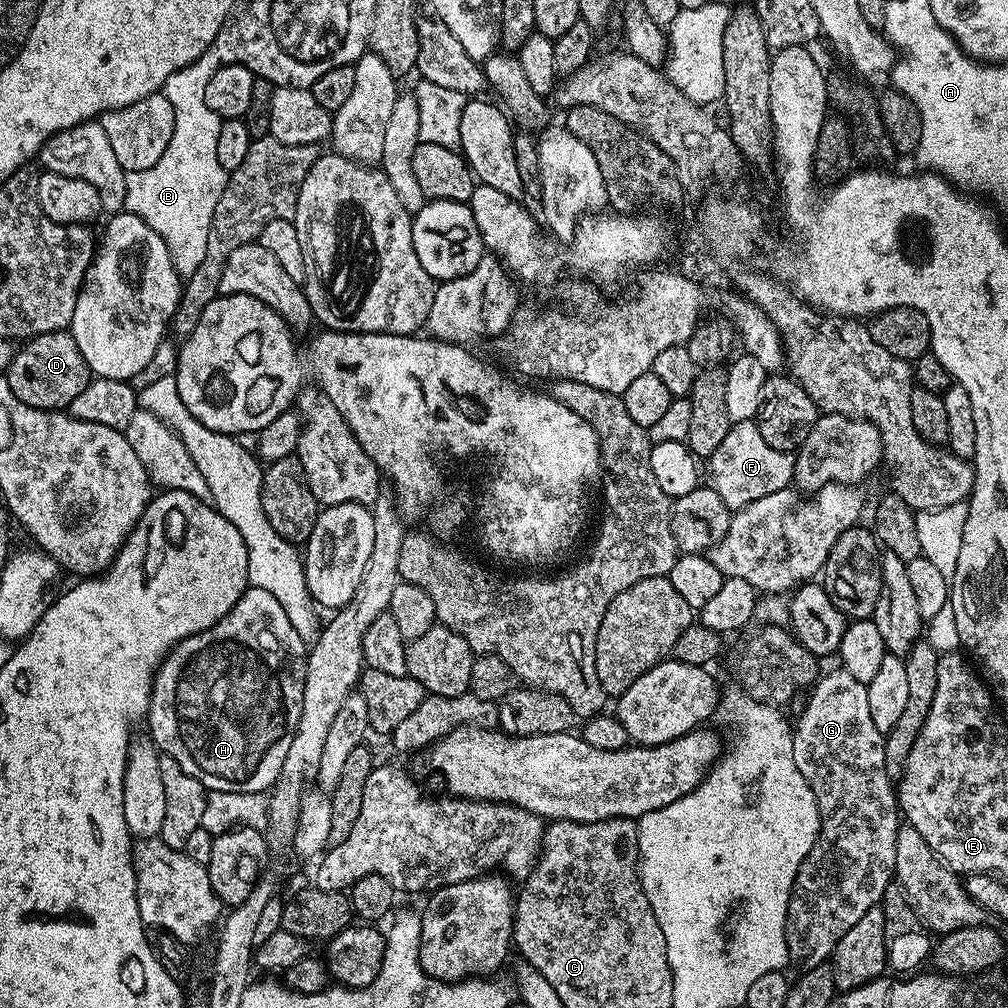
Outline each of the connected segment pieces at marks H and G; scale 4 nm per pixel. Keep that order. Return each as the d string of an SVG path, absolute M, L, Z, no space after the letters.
M250 586L242 594L240 601L214 627L198 632L194 636L187 636L161 660L152 681L152 695L146 709L148 728L152 731L149 732L151 740L163 755L174 758L178 762L178 766L182 766L182 770L186 770L186 774L190 774L192 778L198 778L198 782L202 782L208 792L265 793L275 785L286 754L289 753L290 744L294 741L299 715L302 714L303 683L306 682L308 655L306 641L298 638L298 630L294 630L294 626L290 626L290 618L286 618L286 610L282 610L278 598L274 598L274 594L269 594L266 590L258 590Z
M836 666L833 672L828 672L817 679L814 687L811 689L812 697L808 700L808 705L804 708L804 713L800 716L800 721L795 721L793 731L793 750L794 750L794 762L797 763L798 770L801 771L803 778L809 783L810 790L813 791L814 798L817 800L817 808L820 811L820 833L817 835L816 844L810 850L808 856L802 862L800 869L797 870L797 876L795 882L793 882L792 896L789 898L788 916L785 918L785 938L786 946L788 947L788 964L794 966L797 964L797 969L803 970L805 968L813 968L819 964L825 963L831 957L833 950L836 948L836 944L842 938L842 934L846 934L846 930L850 930L850 926L854 926L854 922L858 922L858 918L862 918L862 914L866 914L866 910L877 907L881 903L880 899L884 896L884 891L888 888L888 883L893 883L894 873L896 870L896 829L901 827L902 820L898 815L898 796L894 791L893 781L890 779L888 771L884 769L884 738L885 733L878 730L878 726L874 726L874 718L870 718L870 706L868 705L868 685L858 682L858 678L854 678L854 674L850 674L842 666Z

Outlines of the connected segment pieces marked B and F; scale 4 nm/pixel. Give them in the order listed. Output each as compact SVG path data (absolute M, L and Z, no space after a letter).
M215 50L204 52L194 62L190 62L182 70L170 74L162 89L164 97L176 108L176 126L170 138L170 146L166 146L166 154L141 172L127 173L126 208L127 211L142 217L154 231L161 236L170 250L170 258L176 267L176 273L186 278L202 266L202 258L210 251L212 239L212 223L214 210L218 206L218 198L222 198L222 190L228 184L230 173L218 162L218 130L221 118L206 106L204 91L210 78L220 69L220 55Z
M755 419L738 421L729 427L714 454L707 457L706 472L712 475L710 487L724 505L730 510L739 510L758 498L766 498L766 494L785 491L794 480L794 456L791 452L774 450L774 446L762 438Z

